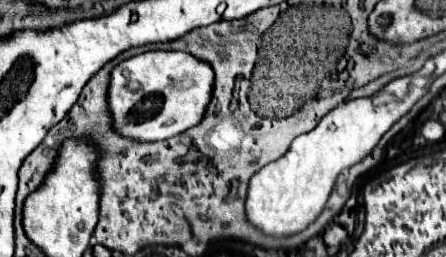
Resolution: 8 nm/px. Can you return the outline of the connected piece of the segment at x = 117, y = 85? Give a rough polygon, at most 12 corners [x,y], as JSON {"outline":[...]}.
{"outline":[[146,51],[110,73],[112,129],[166,141],[200,123],[214,71]]}

